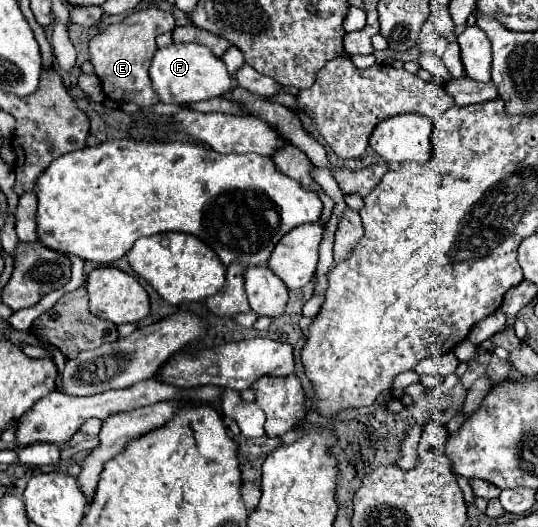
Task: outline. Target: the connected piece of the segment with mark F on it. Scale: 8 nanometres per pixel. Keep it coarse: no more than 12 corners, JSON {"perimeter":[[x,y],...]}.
{"perimeter":[[202,44],[158,48],[150,66],[168,104],[222,96],[232,78]]}

